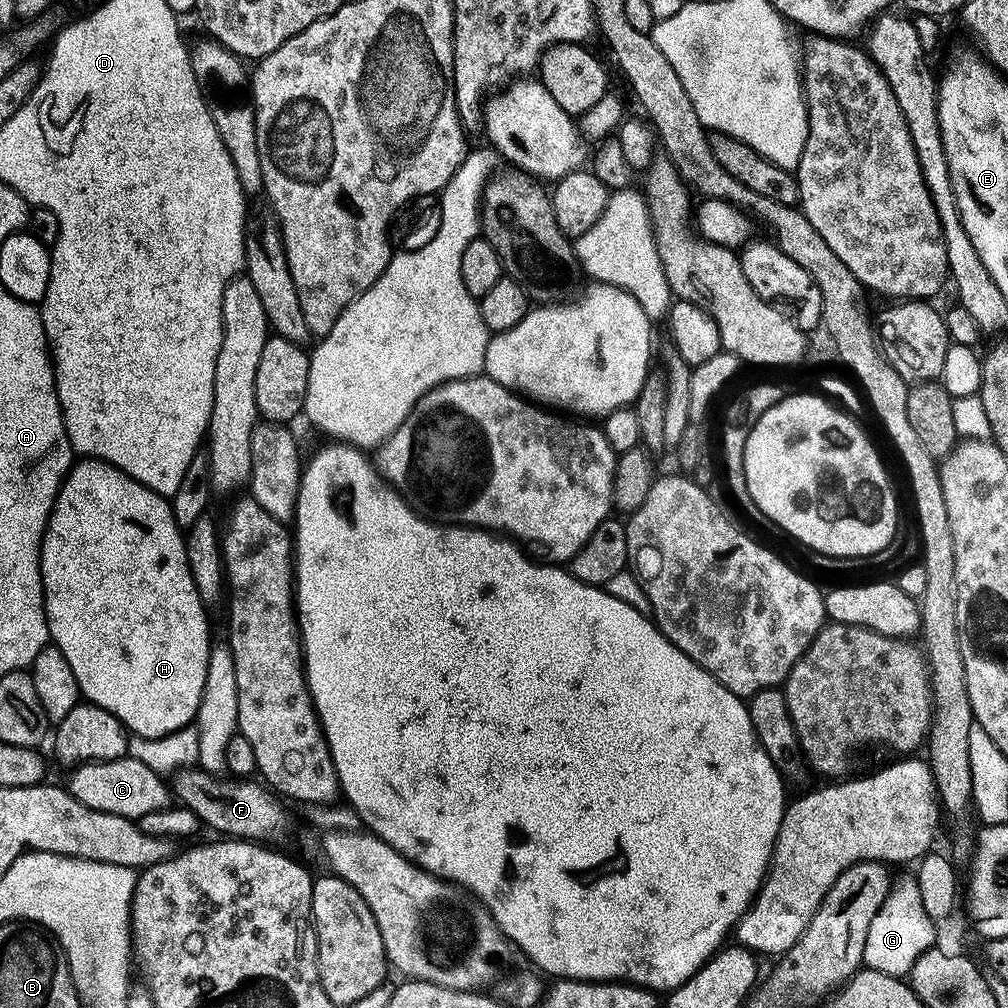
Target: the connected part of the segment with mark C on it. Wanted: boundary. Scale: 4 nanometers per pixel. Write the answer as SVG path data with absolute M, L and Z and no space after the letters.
M128 755L119 760L78 764L71 769L70 774L72 777L66 781L70 795L78 798L78 802L106 814L118 814L122 818L138 822L146 814L154 814L154 810L162 810L170 804L170 788L165 777Z

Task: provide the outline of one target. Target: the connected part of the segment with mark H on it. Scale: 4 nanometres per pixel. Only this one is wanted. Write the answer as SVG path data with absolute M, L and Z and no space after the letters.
M80 458L68 469L67 476L60 484L44 531L44 541L40 544L44 613L51 643L58 650L62 650L62 654L66 654L66 662L70 662L70 670L74 670L74 678L78 678L81 697L87 703L96 704L102 710L109 711L114 718L121 721L129 733L148 739L160 739L195 721L202 690L206 686L208 659L214 643L214 637L208 633L208 616L204 613L207 612L206 606L194 586L194 578L186 562L185 539L185 533L174 522L172 505L165 497L152 492L123 472L117 472L113 464L107 464L104 460Z

